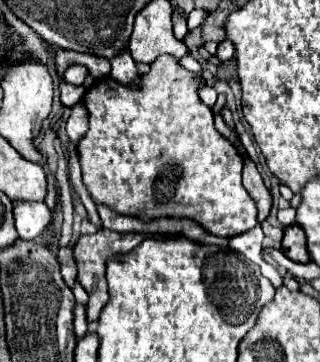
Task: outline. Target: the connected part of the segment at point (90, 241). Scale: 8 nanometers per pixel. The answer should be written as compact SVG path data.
M99 230L93 236L81 236L75 242L75 258L77 258L77 268L79 268L79 282L81 286L87 290L89 294L89 302L87 302L87 322L93 330L93 326L99 320L101 310L105 308L105 304L109 302L109 292L107 292L107 280L105 280L105 268L107 268L107 260L117 256L117 254L127 254L131 252L135 246L139 246L147 236L139 234L139 232L129 232L129 234L119 234L113 230Z

